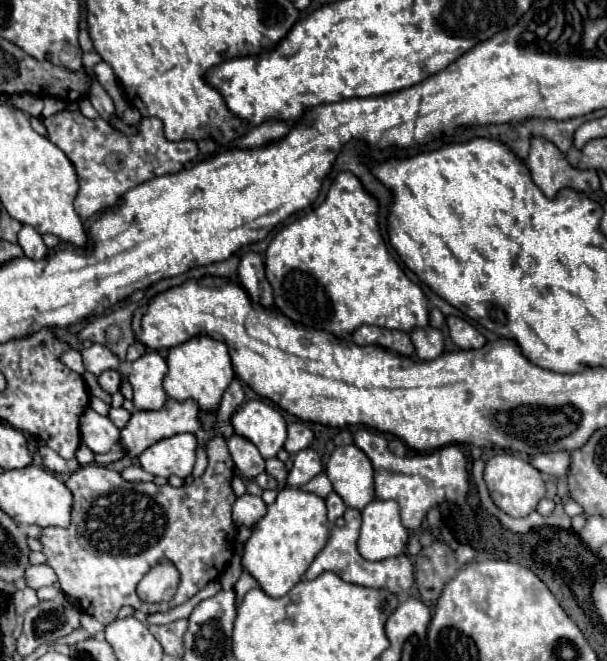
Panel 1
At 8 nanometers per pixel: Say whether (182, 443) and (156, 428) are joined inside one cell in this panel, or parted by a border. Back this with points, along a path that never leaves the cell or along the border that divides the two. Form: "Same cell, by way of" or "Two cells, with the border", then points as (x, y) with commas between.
Two cells, with the border (137, 460), (146, 448), (164, 438), (171, 438), (176, 436), (176, 434), (194, 433)

